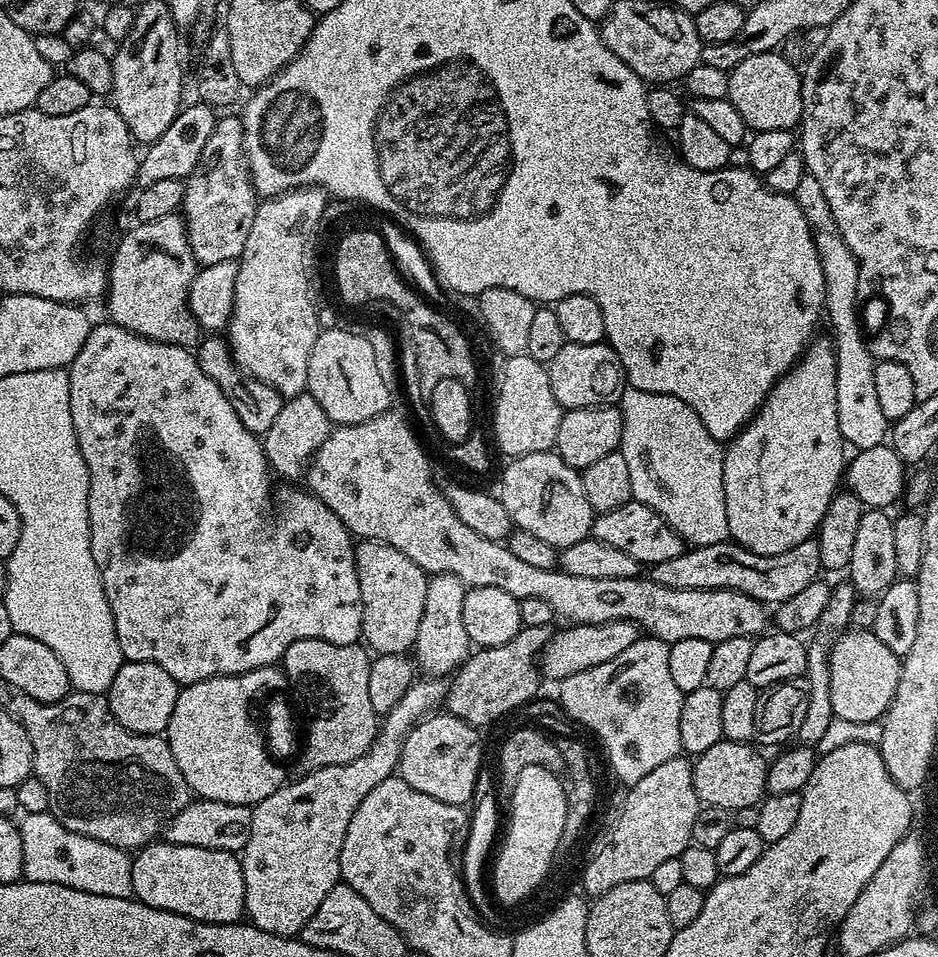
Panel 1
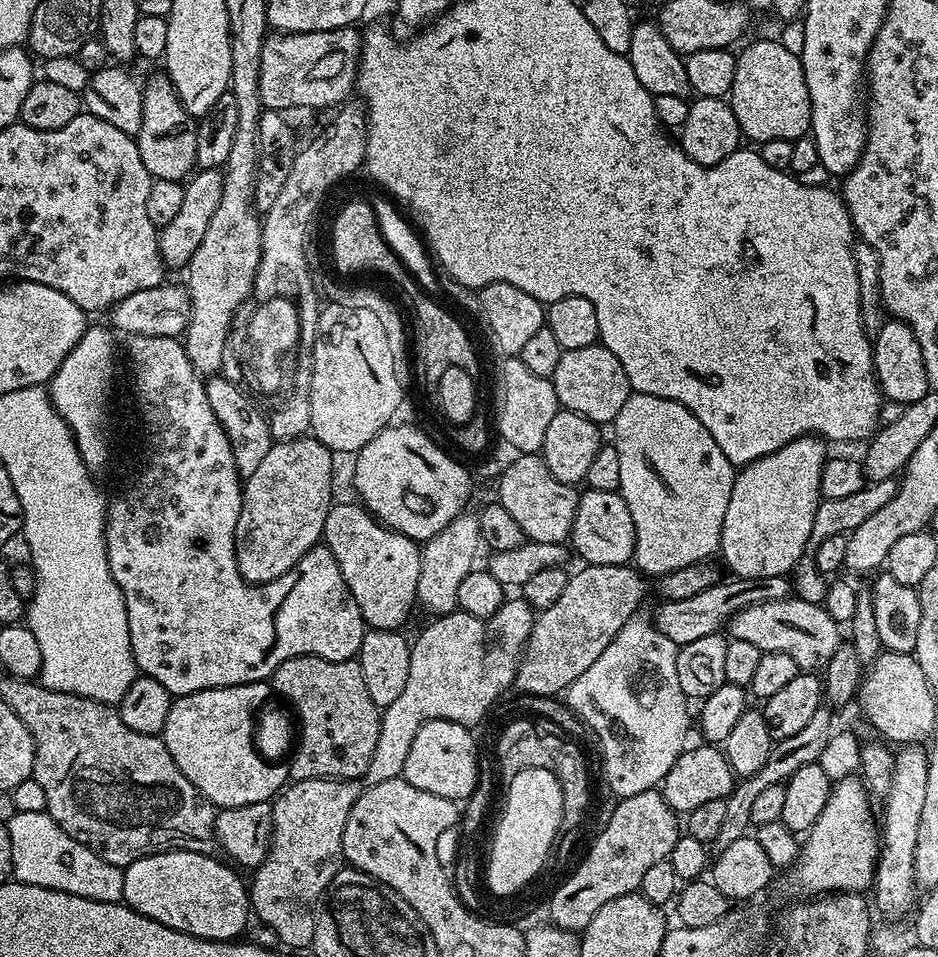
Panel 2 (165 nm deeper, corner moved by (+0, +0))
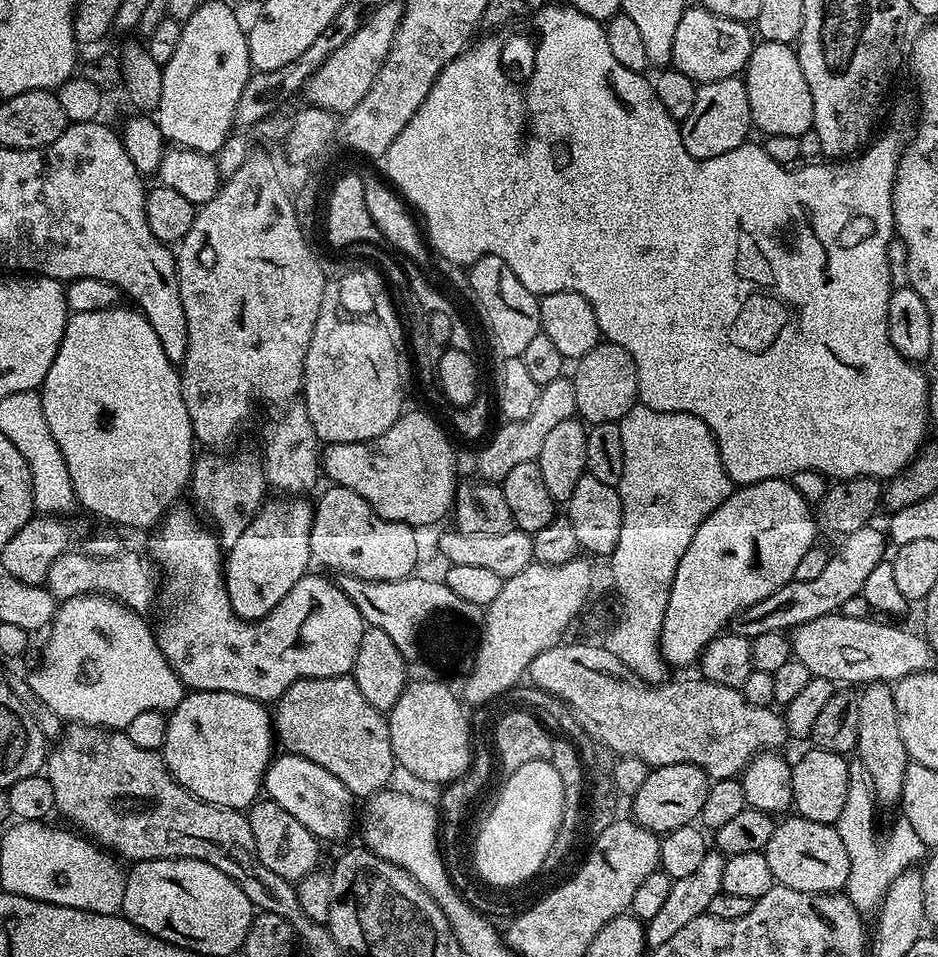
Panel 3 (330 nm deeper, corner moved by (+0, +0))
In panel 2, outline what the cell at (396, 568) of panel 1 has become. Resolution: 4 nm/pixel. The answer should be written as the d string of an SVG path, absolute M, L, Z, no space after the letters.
M333 503L326 514L326 526L322 537L323 547L328 548L330 554L334 554L334 562L338 562L346 586L354 602L358 602L358 610L362 614L365 625L369 629L377 628L391 632L403 629L405 627L403 624L407 622L412 607L415 609L418 604L416 591L420 573L421 545L409 536L403 536L393 528L387 528L385 524L379 523L367 508L359 503L356 504Z

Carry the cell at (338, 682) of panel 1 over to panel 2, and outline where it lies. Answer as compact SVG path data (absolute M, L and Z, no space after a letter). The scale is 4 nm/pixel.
M295 656L274 670L270 684L296 707L298 743L288 764L293 781L360 780L367 773L374 746L378 746L382 712L366 691L359 659L330 662L317 656Z

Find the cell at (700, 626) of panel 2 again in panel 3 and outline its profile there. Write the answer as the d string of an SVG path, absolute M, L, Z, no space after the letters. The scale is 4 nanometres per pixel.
M869 526L862 530L854 530L839 543L836 552L834 548L828 557L826 570L822 570L818 578L814 578L811 582L792 580L786 586L774 590L770 598L762 598L762 602L750 606L735 617L735 631L749 638L771 632L787 633L806 622L814 622L814 618L839 613L843 609L840 608L843 604L850 603L855 596L857 599L863 593L866 578L870 578L874 566L878 566L885 559L886 536L881 529L879 532L875 526Z

